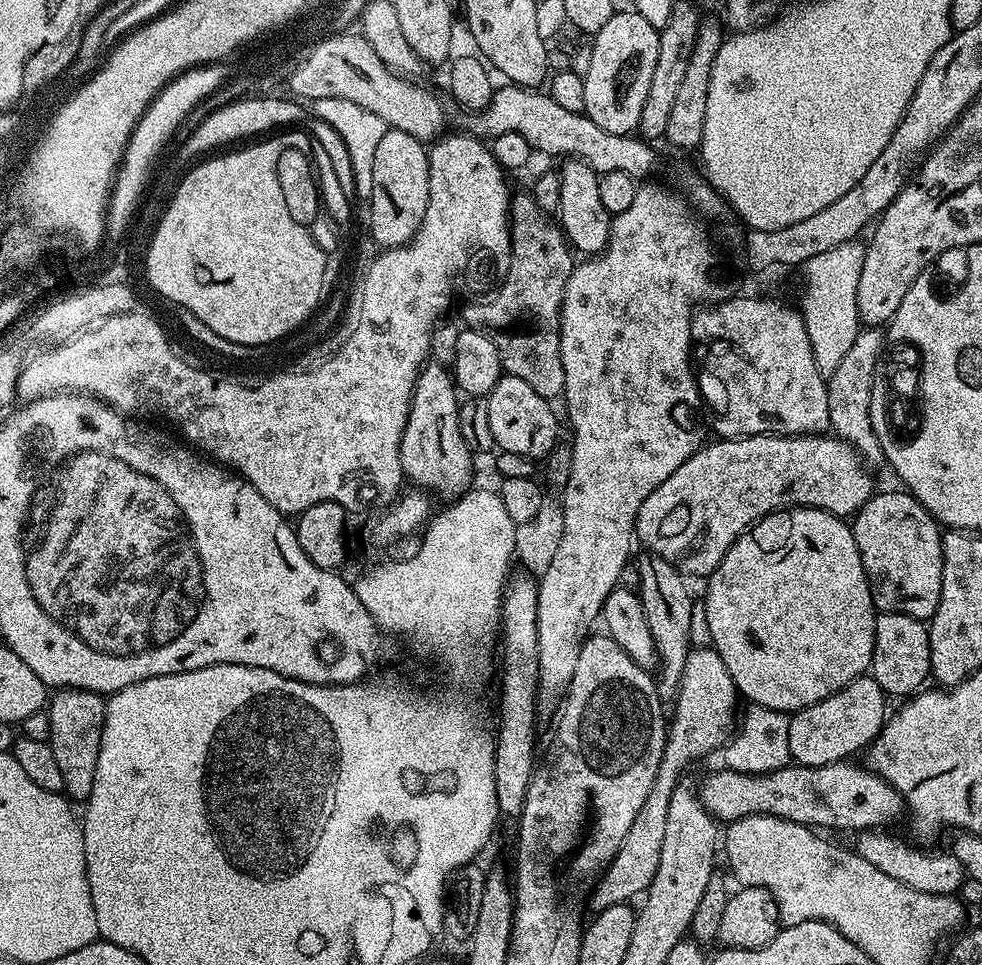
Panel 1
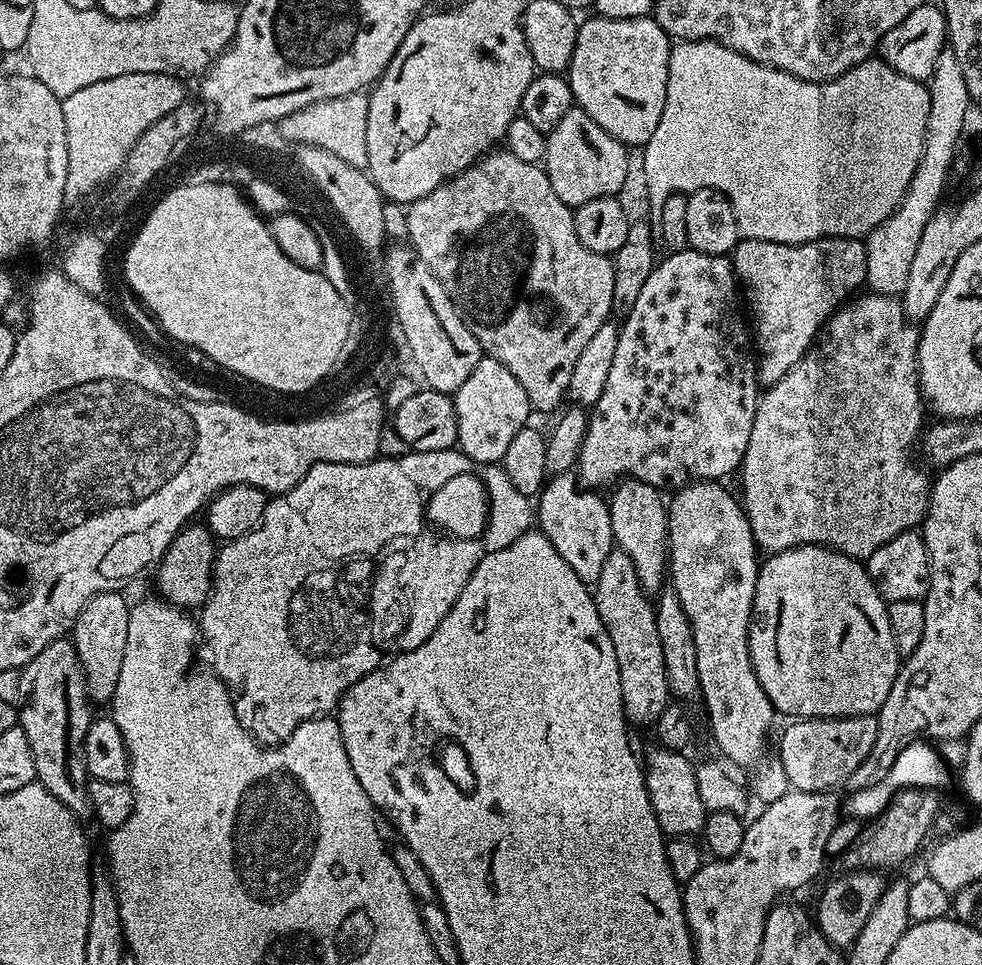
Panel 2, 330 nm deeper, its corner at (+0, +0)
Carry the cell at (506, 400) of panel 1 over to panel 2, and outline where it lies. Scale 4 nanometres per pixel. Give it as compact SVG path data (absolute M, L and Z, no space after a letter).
M484 354L478 366L474 366L474 374L470 374L470 378L458 386L454 399L458 418L458 448L473 465L500 464L514 434L518 434L518 430L529 423L530 405L526 390L522 390L522 382L518 382L518 378L514 378L514 374L510 374L502 362Z

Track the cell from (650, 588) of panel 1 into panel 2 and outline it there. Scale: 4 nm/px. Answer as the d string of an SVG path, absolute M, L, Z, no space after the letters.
M624 478L615 485L612 500L607 501L612 527L612 539L615 547L630 554L630 562L634 562L634 570L638 573L638 582L642 590L649 594L656 594L665 587L668 571L668 510L665 497L660 497L661 489L654 484L647 484L635 478Z

